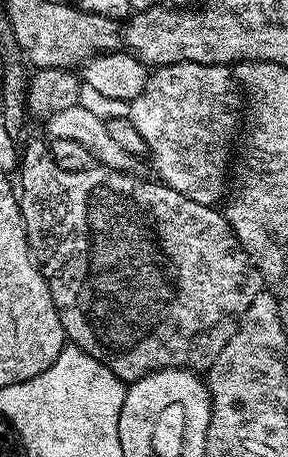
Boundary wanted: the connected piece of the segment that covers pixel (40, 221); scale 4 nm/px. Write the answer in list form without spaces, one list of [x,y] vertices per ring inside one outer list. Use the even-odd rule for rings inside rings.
[[[31,139],[23,151],[23,164],[19,167],[19,183],[17,179],[17,198],[23,214],[23,228],[27,231],[27,240],[35,262],[39,264],[39,272],[45,277],[49,285],[49,293],[59,311],[64,336],[74,346],[89,353],[89,357],[101,361],[105,369],[109,369],[127,385],[137,382],[150,371],[164,371],[170,367],[206,373],[213,365],[213,361],[221,357],[221,349],[229,345],[229,337],[237,333],[241,317],[245,317],[245,309],[249,309],[253,297],[257,297],[257,293],[264,290],[259,270],[251,264],[250,257],[237,241],[233,229],[227,224],[227,216],[222,210],[206,207],[197,201],[189,201],[189,197],[169,189],[164,183],[152,181],[150,178],[149,180],[138,179],[136,175],[126,171],[114,171],[113,168],[100,165],[92,165],[83,172],[61,169],[51,156],[50,146],[39,139]]]

